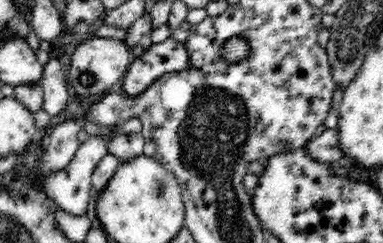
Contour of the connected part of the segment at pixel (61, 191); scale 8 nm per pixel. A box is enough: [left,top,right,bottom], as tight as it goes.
[44,130,116,216]

